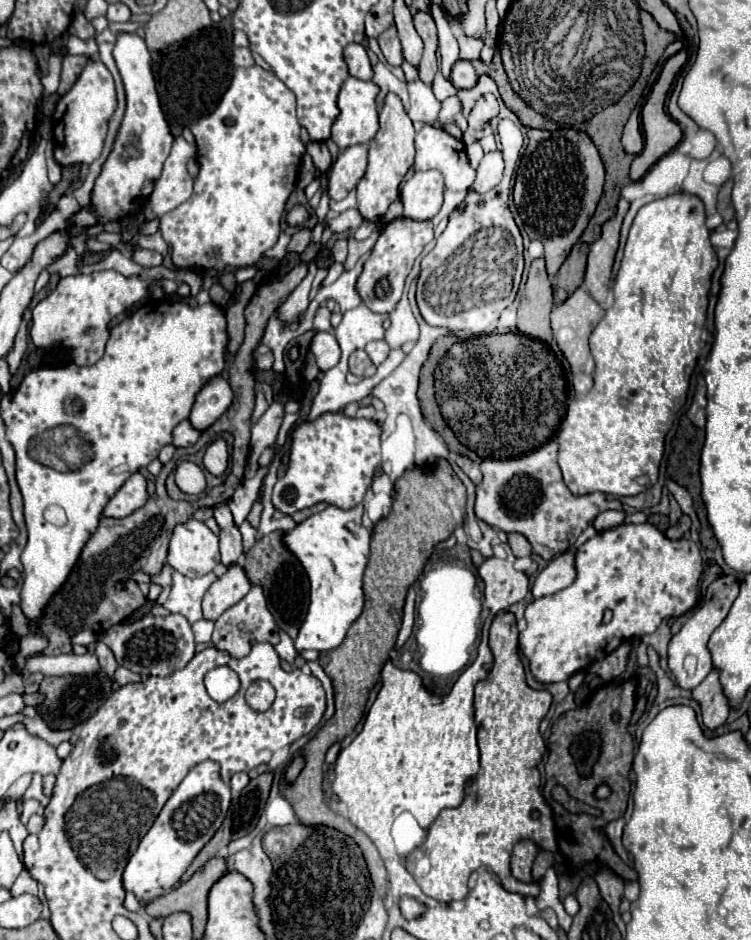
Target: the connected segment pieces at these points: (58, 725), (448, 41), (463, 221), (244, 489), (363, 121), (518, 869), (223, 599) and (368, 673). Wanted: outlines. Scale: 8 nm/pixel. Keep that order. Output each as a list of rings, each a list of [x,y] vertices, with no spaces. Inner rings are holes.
[[[102,671],[92,673],[88,677],[76,677],[76,675],[46,677],[44,683],[40,685],[40,693],[44,695],[44,701],[36,705],[36,711],[48,723],[50,729],[54,731],[72,729],[84,723],[88,717],[92,717],[92,713],[96,713],[96,709],[112,695],[112,683],[114,679],[104,675]]]
[[[432,5],[432,17],[436,21],[436,27],[438,27],[438,39],[440,39],[440,67],[442,67],[442,73],[448,69],[448,75],[450,75],[450,67],[458,61],[458,43],[456,43],[456,37],[450,29],[450,25],[446,23],[444,15],[442,15],[442,9],[440,5]]]
[[[507,119],[499,121],[498,133],[505,161],[500,185],[484,195],[470,191],[466,195],[466,211],[452,211],[450,223],[438,237],[436,247],[422,259],[416,293],[420,313],[426,323],[448,327],[450,331],[464,329],[474,331],[474,335],[490,335],[496,329],[500,313],[514,301],[522,279],[523,239],[508,209],[508,197],[512,191],[512,178],[520,160],[524,136],[519,125]],[[456,285],[460,285],[460,289],[464,289],[468,295],[456,293]]]
[[[262,465],[252,479],[244,479],[240,483],[240,487],[236,489],[236,493],[232,495],[232,499],[228,501],[228,507],[230,507],[232,515],[234,515],[236,525],[240,525],[248,517],[248,513],[250,513],[256,497],[258,497],[260,485],[262,485],[264,477],[268,475],[268,469],[270,469],[270,465]]]
[[[348,77],[338,95],[340,115],[332,125],[332,141],[344,151],[346,147],[368,143],[378,131],[376,95],[380,87],[374,81]]]
[[[522,839],[522,841],[518,841],[514,845],[514,851],[512,851],[512,875],[518,881],[524,881],[524,883],[534,881],[532,879],[532,863],[536,859],[536,853],[538,853],[538,847],[530,839]]]
[[[230,565],[222,577],[218,577],[202,601],[202,611],[206,619],[218,619],[228,607],[238,603],[252,583],[248,581],[244,569],[240,565]]]
[[[438,461],[438,467],[434,469],[412,469],[398,481],[398,491],[394,495],[394,505],[388,517],[384,517],[374,527],[372,543],[370,543],[370,561],[364,573],[364,595],[366,595],[366,607],[360,615],[360,619],[348,629],[348,635],[344,643],[332,651],[320,653],[318,663],[328,673],[334,685],[334,699],[336,699],[336,713],[334,717],[318,731],[316,737],[312,737],[304,745],[306,755],[306,767],[300,773],[298,781],[292,787],[282,785],[284,799],[292,805],[296,817],[304,825],[328,825],[334,827],[346,835],[350,835],[362,849],[364,859],[368,863],[368,871],[372,877],[372,883],[380,895],[386,893],[386,869],[384,863],[368,839],[366,833],[360,833],[348,819],[336,815],[328,805],[324,797],[324,757],[330,745],[342,741],[346,735],[354,731],[354,727],[364,717],[364,709],[370,697],[372,687],[380,679],[380,671],[384,663],[390,657],[390,651],[394,649],[400,621],[402,621],[402,607],[408,587],[422,575],[426,561],[430,559],[434,545],[440,541],[446,541],[454,529],[462,527],[466,515],[466,487],[456,477],[448,461]]]

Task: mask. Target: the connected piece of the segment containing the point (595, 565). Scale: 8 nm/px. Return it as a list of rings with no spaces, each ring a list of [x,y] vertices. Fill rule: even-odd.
[[[624,523],[600,531],[576,549],[574,567],[578,569],[578,577],[570,587],[550,597],[536,599],[526,607],[524,617],[528,627],[520,633],[520,649],[528,657],[530,671],[538,683],[566,681],[590,663],[610,655],[624,641],[654,633],[662,619],[680,617],[690,611],[698,601],[698,583],[704,569],[700,549],[694,541],[672,541],[650,523]]]

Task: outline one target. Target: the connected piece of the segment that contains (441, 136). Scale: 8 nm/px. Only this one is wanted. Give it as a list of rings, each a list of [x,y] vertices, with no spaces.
[[[426,123],[416,133],[414,169],[438,169],[444,175],[446,189],[450,191],[468,191],[476,177],[476,171],[468,163],[464,143],[432,123]]]

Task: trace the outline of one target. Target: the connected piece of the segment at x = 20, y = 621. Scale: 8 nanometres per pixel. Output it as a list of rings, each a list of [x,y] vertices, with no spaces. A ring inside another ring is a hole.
[[[16,605],[8,617],[8,623],[10,623],[10,629],[16,631],[16,635],[28,635],[28,619],[22,615],[20,607]]]

